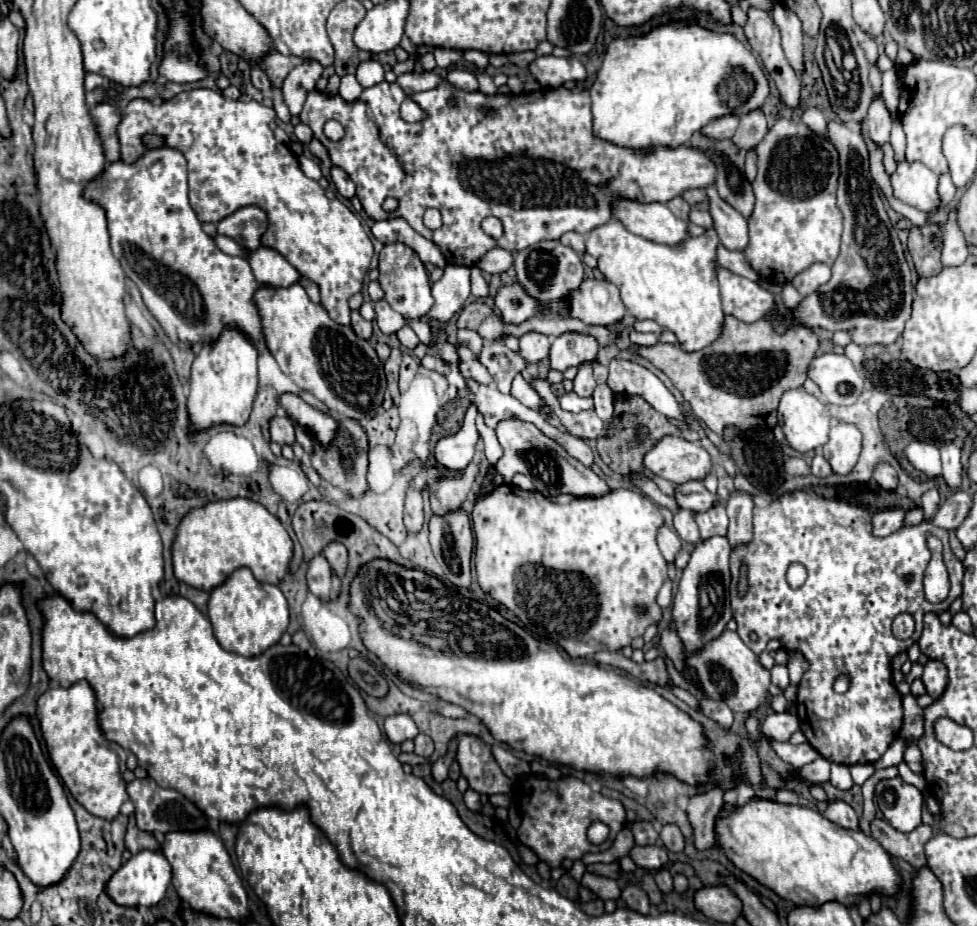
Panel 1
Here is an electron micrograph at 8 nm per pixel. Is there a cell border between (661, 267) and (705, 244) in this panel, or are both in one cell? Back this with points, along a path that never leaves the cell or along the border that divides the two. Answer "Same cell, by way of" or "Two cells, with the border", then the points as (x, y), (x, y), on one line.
Same cell, by way of (673, 258)

